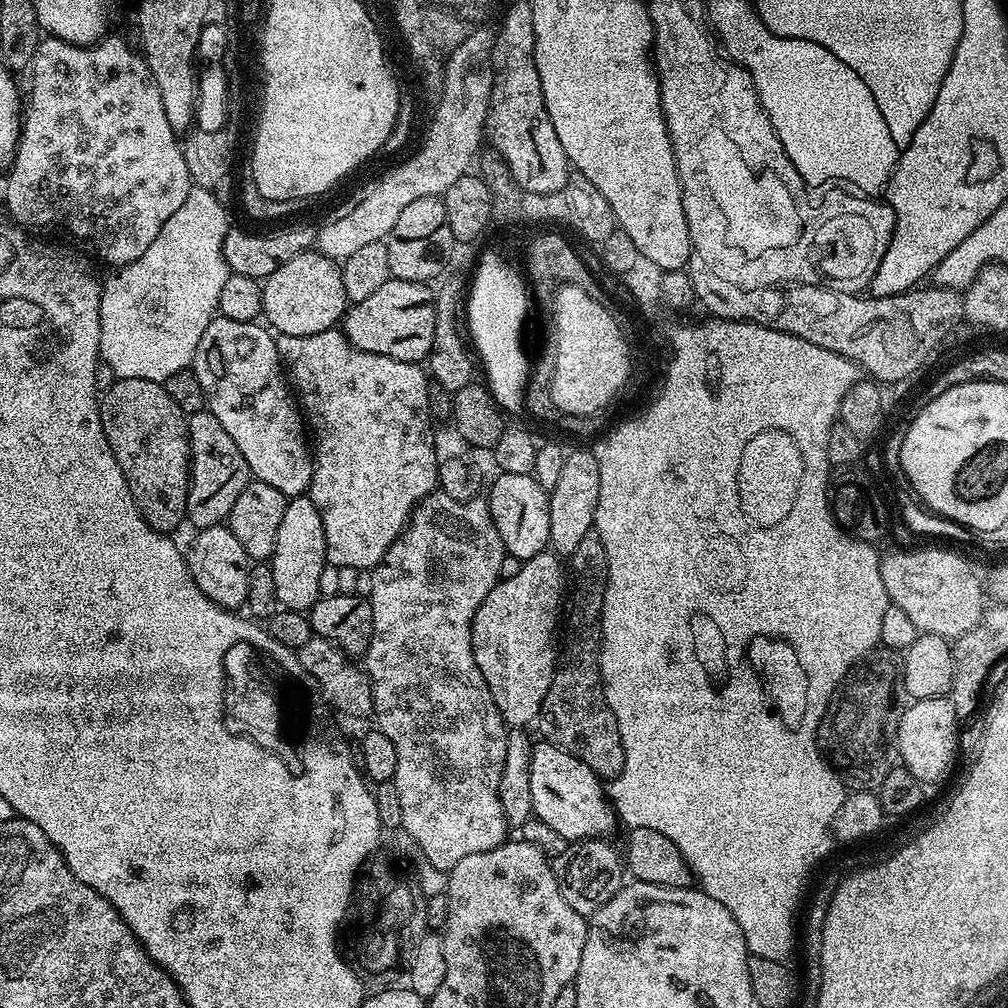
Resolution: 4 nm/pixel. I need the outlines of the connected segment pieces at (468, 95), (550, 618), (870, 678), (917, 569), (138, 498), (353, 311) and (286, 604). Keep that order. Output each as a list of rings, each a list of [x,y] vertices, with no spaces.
[[[476,28],[467,33],[464,37],[464,41],[459,44],[459,46],[451,52],[447,58],[447,63],[444,65],[444,75],[443,75],[443,87],[439,91],[438,99],[434,104],[434,111],[431,113],[432,121],[430,122],[430,134],[426,134],[419,141],[420,149],[413,154],[409,160],[404,160],[401,162],[397,168],[392,168],[388,173],[385,174],[381,180],[376,180],[368,189],[364,192],[364,197],[361,200],[356,200],[348,209],[345,210],[341,216],[336,216],[333,218],[329,224],[319,225],[318,231],[316,233],[316,242],[314,245],[315,251],[322,253],[326,258],[331,260],[342,262],[346,258],[350,258],[350,254],[355,254],[357,250],[362,246],[367,246],[370,242],[378,242],[379,240],[387,241],[390,230],[394,230],[394,222],[398,222],[398,214],[402,214],[402,210],[406,210],[406,206],[410,206],[410,202],[415,202],[417,198],[430,198],[431,196],[443,197],[446,190],[450,190],[450,186],[454,186],[454,182],[458,182],[458,178],[469,175],[470,169],[473,167],[474,161],[477,159],[478,153],[480,152],[482,145],[486,140],[486,125],[488,122],[488,103],[492,97],[492,42],[494,39],[493,29],[488,28]]]
[[[545,550],[534,554],[534,558],[525,560],[522,563],[518,574],[512,577],[499,579],[496,585],[490,590],[490,594],[486,594],[486,598],[482,602],[482,606],[478,606],[478,610],[472,619],[472,649],[474,650],[474,662],[478,666],[478,670],[482,670],[482,678],[486,678],[486,686],[490,690],[490,698],[494,698],[494,706],[498,706],[498,714],[502,714],[505,725],[511,726],[513,729],[520,730],[537,719],[542,710],[542,702],[546,698],[546,690],[550,690],[550,682],[552,675],[556,672],[558,663],[558,632],[556,636],[556,627],[562,624],[562,605],[566,600],[566,568],[562,565],[561,557],[551,550]]]
[[[873,650],[850,669],[836,688],[816,731],[821,752],[841,777],[868,790],[879,789],[894,767],[896,735],[910,697],[904,681],[904,661],[895,651]]]
[[[948,546],[939,547],[892,550],[880,562],[882,582],[889,601],[910,614],[917,633],[929,632],[935,636],[955,638],[966,634],[966,630],[980,621],[979,588],[976,580],[972,579],[972,572],[957,559],[958,553]]]
[[[126,378],[116,380],[103,393],[100,421],[144,521],[159,532],[175,533],[175,528],[185,523],[188,511],[188,474],[192,466],[188,416],[170,398],[161,381]]]
[[[388,279],[362,302],[352,304],[344,313],[342,331],[344,337],[358,350],[382,354],[402,362],[420,364],[427,361],[434,342],[436,325],[436,301],[427,283]]]
[[[307,494],[291,497],[286,510],[282,510],[282,523],[278,526],[270,561],[277,605],[289,612],[307,613],[322,595],[320,587],[324,584],[324,568],[327,564],[326,534],[318,506],[314,506]]]

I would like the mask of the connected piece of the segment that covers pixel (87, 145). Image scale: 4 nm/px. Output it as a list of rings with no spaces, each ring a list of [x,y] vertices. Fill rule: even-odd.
[[[109,34],[96,44],[71,44],[59,40],[56,36],[41,39],[30,65],[32,72],[32,93],[27,93],[26,107],[22,112],[20,141],[12,159],[11,168],[7,169],[8,181],[4,184],[4,204],[8,207],[11,223],[21,229],[28,228],[61,228],[68,236],[73,236],[80,244],[85,244],[100,260],[112,266],[123,266],[142,258],[146,254],[146,246],[158,238],[158,230],[166,226],[166,222],[186,202],[186,194],[194,187],[190,170],[187,169],[184,149],[178,134],[170,126],[166,118],[166,109],[162,107],[162,94],[158,94],[158,86],[146,66],[143,55],[136,52],[120,36]]]

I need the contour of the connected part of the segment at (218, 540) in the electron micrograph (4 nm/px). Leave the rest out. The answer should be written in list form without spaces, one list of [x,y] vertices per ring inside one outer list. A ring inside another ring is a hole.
[[[215,524],[201,528],[195,533],[192,545],[186,548],[188,569],[202,594],[213,600],[218,606],[229,610],[240,610],[245,607],[250,582],[250,561],[242,542],[224,524]]]

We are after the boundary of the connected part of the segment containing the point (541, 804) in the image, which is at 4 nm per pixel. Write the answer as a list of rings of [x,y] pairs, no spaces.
[[[533,743],[530,758],[530,798],[534,798],[533,817],[550,826],[566,841],[608,838],[618,828],[616,810],[606,795],[601,777],[590,770],[586,762],[574,758],[574,754],[553,744]]]

